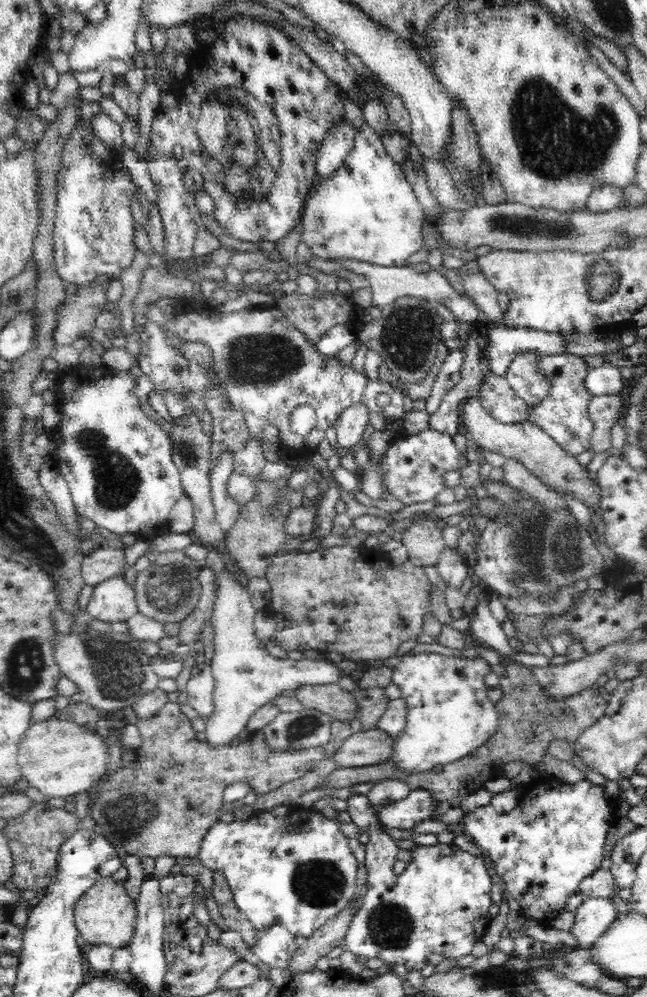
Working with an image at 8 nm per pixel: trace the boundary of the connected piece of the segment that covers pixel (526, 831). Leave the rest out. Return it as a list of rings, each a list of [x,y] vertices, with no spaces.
[[[546,774],[546,778],[536,778],[536,780],[526,783],[523,786],[523,792],[520,795],[518,804],[514,807],[514,810],[510,814],[499,814],[491,803],[485,806],[477,807],[472,810],[469,814],[464,814],[464,825],[465,831],[467,831],[478,844],[478,847],[482,851],[486,851],[494,863],[494,869],[496,870],[496,875],[501,878],[506,887],[508,887],[508,892],[512,893],[512,896],[518,901],[520,905],[523,917],[526,919],[537,920],[539,924],[552,923],[556,920],[560,914],[565,912],[566,904],[569,898],[572,898],[575,894],[579,893],[580,884],[584,878],[590,876],[601,868],[602,860],[604,860],[604,846],[606,846],[606,837],[608,836],[608,830],[617,821],[615,818],[615,812],[613,811],[613,804],[621,801],[621,799],[613,800],[612,802],[604,798],[604,786],[599,786],[588,781],[588,779],[579,781],[575,784],[566,783],[556,777],[551,777]]]

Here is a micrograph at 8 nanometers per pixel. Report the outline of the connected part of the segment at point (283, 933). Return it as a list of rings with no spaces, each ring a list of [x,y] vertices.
[[[280,924],[258,931],[253,945],[250,950],[258,957],[258,962],[276,969],[286,968],[298,949],[296,935],[292,935]]]

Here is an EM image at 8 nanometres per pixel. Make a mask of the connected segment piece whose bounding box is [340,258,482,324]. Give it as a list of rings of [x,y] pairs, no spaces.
[[[342,258],[340,262],[348,270],[365,276],[370,282],[372,289],[371,306],[378,308],[380,311],[383,310],[386,304],[391,304],[399,297],[413,296],[442,304],[442,306],[450,309],[450,312],[454,314],[456,319],[462,320],[462,322],[471,322],[474,324],[482,322],[482,314],[480,309],[478,309],[478,305],[465,294],[456,292],[440,269],[432,269],[428,272],[418,274],[411,266],[383,267],[348,258]]]

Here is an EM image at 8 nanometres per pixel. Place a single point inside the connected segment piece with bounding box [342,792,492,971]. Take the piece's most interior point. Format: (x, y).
(439, 905)

